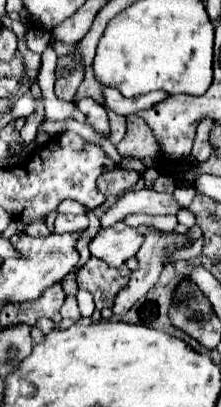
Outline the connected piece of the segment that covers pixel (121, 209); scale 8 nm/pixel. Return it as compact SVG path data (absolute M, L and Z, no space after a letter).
M142 188L142 190L130 190L124 192L116 204L112 204L102 216L100 216L100 228L112 226L116 222L122 222L128 214L143 213L147 215L176 215L178 204L172 200L172 196L164 192L156 192Z

